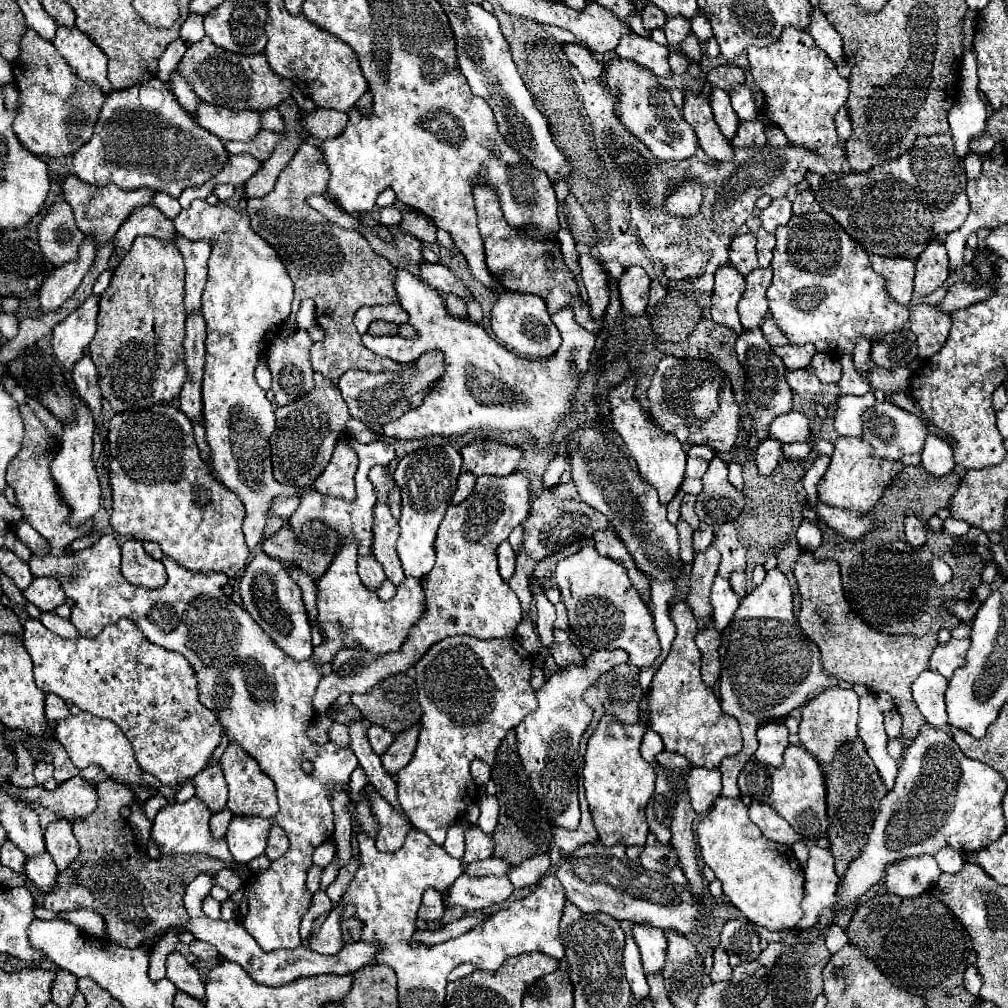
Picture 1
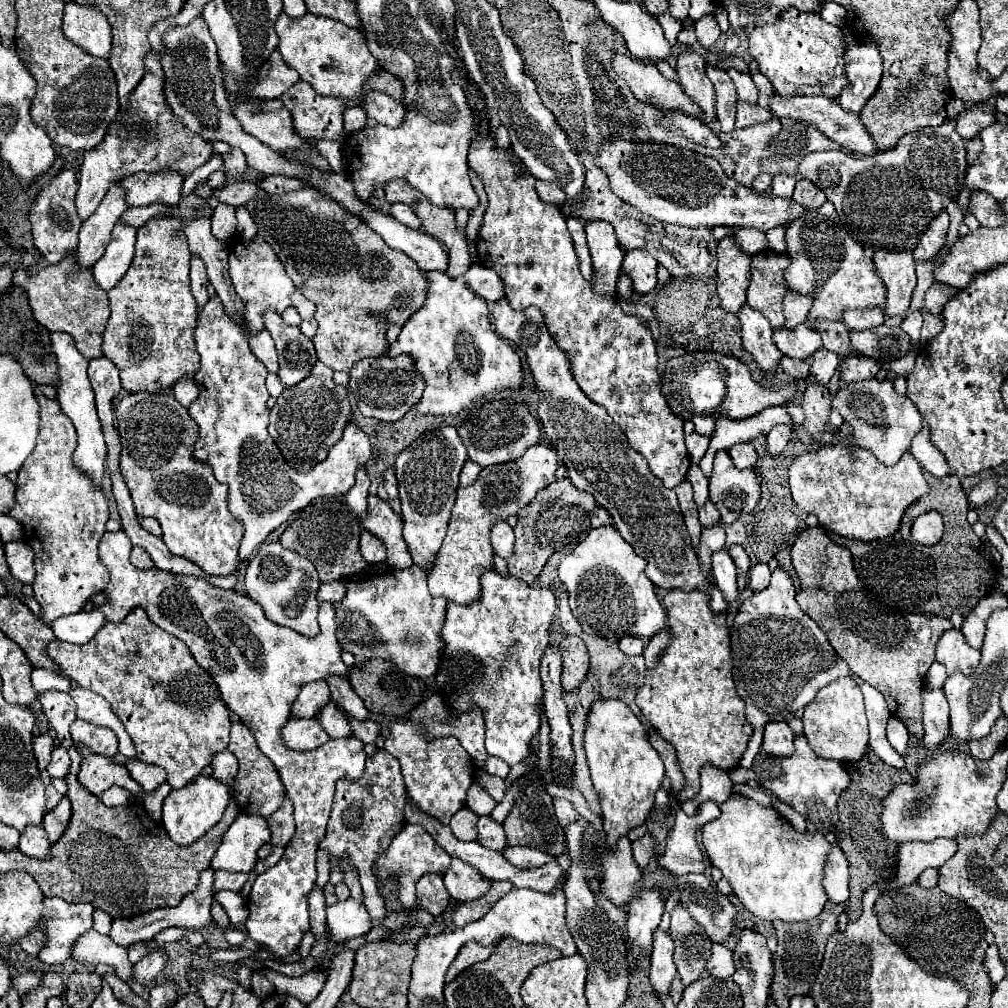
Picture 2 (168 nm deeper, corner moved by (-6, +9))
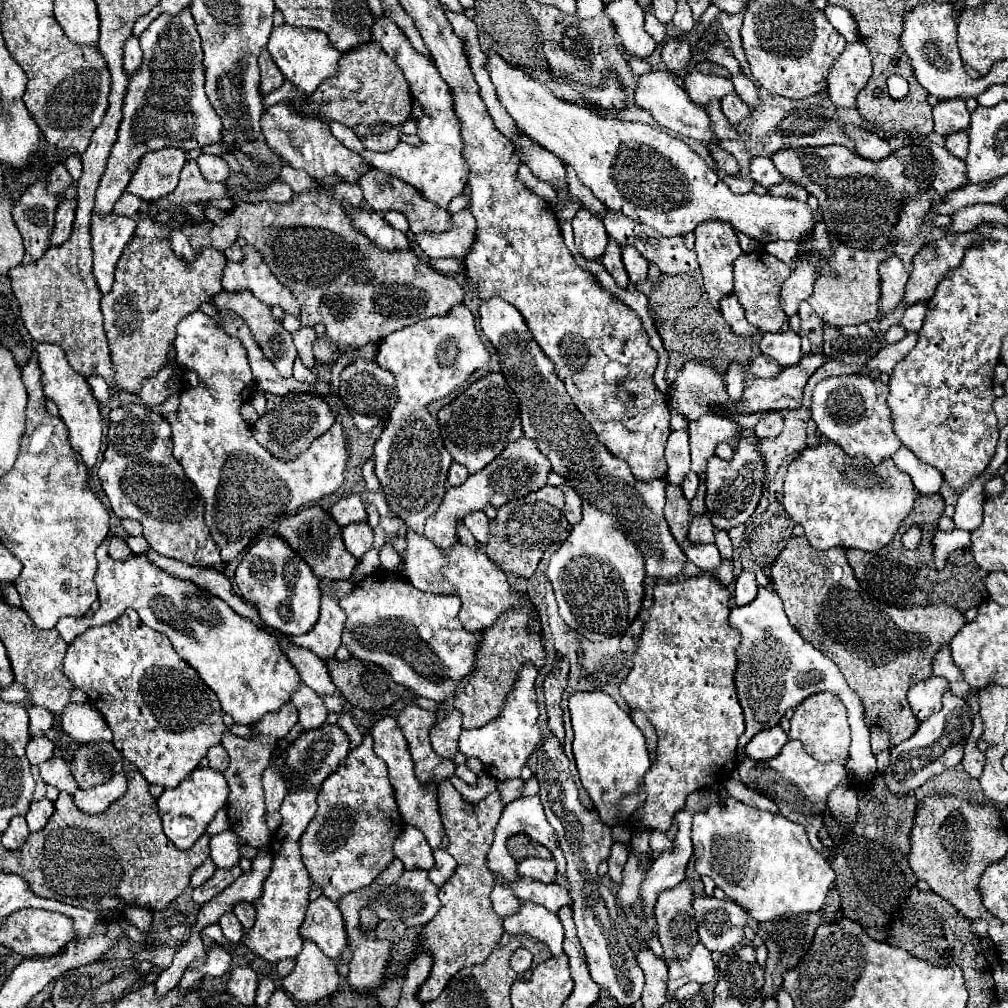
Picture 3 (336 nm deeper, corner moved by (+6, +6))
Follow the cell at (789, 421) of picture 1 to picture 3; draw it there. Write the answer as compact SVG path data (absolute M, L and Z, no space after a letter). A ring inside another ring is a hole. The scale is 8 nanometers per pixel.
M705 414L697 422L689 424L689 444L691 444L691 470L695 474L703 474L707 468L707 460L715 454L719 442L727 442L739 438L743 428L719 414Z

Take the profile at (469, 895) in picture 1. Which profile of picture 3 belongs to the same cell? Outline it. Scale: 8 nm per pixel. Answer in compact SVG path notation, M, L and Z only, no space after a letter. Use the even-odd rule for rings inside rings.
M433 850L435 866L429 870L429 880L435 882L437 888L441 888L453 874L455 874L455 858L445 850Z

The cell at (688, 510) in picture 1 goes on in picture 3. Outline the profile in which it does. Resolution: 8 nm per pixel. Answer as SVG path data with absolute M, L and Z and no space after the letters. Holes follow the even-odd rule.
M689 472L689 474L685 476L685 480L683 480L681 488L683 488L683 494L685 494L685 498L687 498L687 500L691 500L691 498L695 496L697 488L699 488L699 476L697 476L695 472Z

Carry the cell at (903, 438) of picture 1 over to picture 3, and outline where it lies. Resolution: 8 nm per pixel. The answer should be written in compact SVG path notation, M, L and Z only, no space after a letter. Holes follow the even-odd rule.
M865 374L827 378L819 382L813 390L813 420L819 432L841 446L849 456L865 456L873 464L883 462L885 458L893 456L901 446L901 440L893 432L887 394L889 388L881 380L873 380Z

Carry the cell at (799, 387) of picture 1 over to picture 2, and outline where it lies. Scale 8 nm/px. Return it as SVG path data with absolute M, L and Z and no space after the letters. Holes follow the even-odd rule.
M783 357L779 363L779 369L795 379L805 379L809 377L809 361L801 361L801 359L791 359L791 357Z

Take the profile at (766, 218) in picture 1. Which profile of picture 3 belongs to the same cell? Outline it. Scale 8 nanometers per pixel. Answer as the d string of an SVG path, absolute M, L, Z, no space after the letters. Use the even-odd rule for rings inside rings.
M755 158L753 164L751 164L751 178L765 186L767 190L775 184L781 184L783 182L783 176L779 174L779 170L773 166L773 162L769 158Z

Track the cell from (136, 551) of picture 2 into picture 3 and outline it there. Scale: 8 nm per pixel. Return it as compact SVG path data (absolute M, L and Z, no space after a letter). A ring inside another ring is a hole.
M111 538L111 544L109 544L109 556L113 560L127 560L133 552L127 548L127 544L121 540L121 538Z

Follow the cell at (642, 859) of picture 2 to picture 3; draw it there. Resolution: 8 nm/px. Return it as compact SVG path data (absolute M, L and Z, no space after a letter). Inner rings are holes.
M613 844L611 846L611 854L609 854L609 876L617 884L621 884L621 872L623 872L623 866L627 862L627 854L629 854L629 846L627 844Z

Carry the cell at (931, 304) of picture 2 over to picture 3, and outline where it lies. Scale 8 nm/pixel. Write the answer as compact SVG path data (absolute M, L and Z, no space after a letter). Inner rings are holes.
M915 302L913 306L907 308L901 324L909 330L909 332L919 332L923 326L923 318L927 312L927 302Z

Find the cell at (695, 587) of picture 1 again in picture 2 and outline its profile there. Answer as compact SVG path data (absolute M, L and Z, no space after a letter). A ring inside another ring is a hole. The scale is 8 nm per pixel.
M713 525L703 529L701 541L697 545L697 557L701 561L703 571L709 571L709 555L717 549L725 547L725 529L721 525Z

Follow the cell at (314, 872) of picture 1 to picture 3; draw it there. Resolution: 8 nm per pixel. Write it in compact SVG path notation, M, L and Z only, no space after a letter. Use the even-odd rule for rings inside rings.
M303 940L303 950L297 956L297 966L289 976L283 978L283 988L301 1002L315 1002L323 996L333 994L339 988L337 966L339 962L329 962L329 958L319 950L317 944L313 944L311 940Z

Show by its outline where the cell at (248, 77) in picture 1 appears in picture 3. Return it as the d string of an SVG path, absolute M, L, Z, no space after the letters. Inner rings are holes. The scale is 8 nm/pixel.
M263 50L261 56L259 56L259 68L261 68L261 86L259 86L261 96L265 96L265 94L269 94L269 92L273 92L277 88L281 88L281 84L285 82L285 78L281 80L281 72L279 72L277 64L271 60L271 56L269 56L267 50Z

